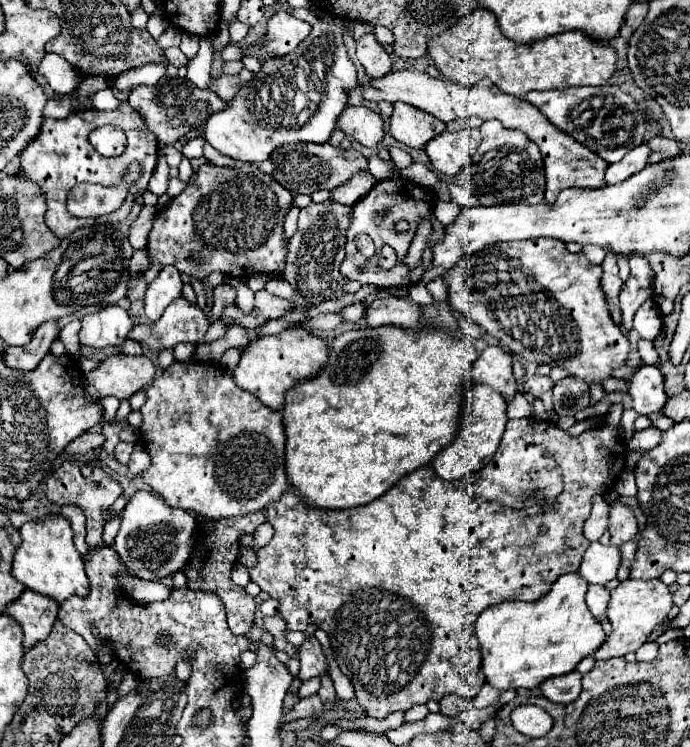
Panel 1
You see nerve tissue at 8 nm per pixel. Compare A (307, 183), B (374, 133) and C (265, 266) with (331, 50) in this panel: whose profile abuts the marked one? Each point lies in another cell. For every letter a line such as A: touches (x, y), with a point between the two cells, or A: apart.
A: touches (297, 141)
B: touches (339, 115)
C: touches (249, 162)

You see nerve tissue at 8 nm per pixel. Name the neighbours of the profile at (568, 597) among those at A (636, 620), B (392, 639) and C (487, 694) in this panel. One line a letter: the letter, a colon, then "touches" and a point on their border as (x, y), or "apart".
A: touches (600, 646)
B: touches (505, 601)
C: touches (493, 687)

